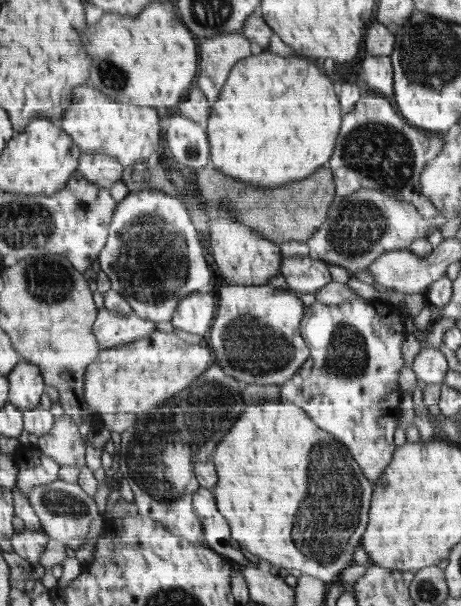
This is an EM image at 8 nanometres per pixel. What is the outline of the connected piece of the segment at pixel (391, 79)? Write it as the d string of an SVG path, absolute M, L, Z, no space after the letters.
M366 56L364 62L364 80L366 87L379 96L394 99L395 97L395 70L391 56Z

